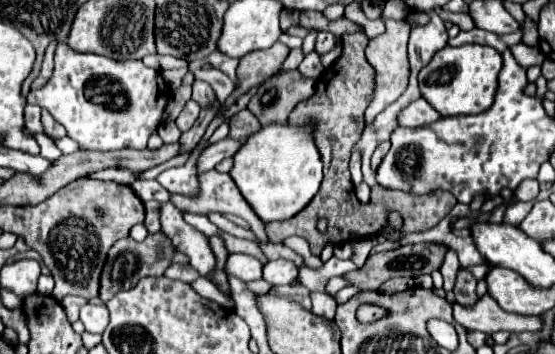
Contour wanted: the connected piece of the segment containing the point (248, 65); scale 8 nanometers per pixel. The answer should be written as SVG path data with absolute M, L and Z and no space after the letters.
M276 42L274 46L270 46L270 50L256 50L254 54L242 56L240 64L238 64L238 70L236 70L236 78L238 78L236 88L222 106L232 106L248 90L256 88L266 78L276 74L280 70L282 62L288 56L288 50L290 48L284 46L282 42Z

